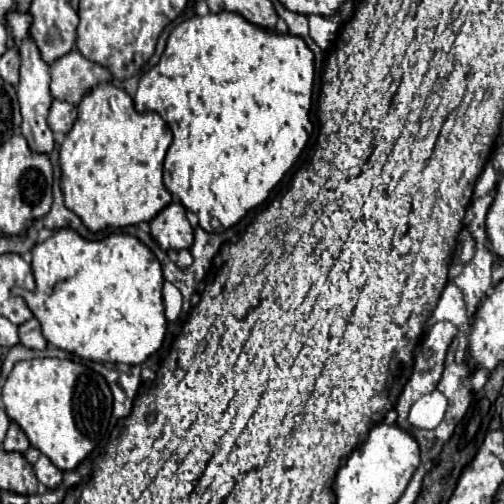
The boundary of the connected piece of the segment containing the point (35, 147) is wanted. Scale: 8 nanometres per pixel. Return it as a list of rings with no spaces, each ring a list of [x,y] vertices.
[[[14,8],[8,14],[8,26],[12,30],[12,36],[14,36],[14,40],[16,40],[18,48],[20,48],[20,56],[22,56],[20,84],[18,84],[18,102],[20,102],[20,108],[22,108],[22,136],[26,138],[32,152],[50,154],[54,150],[54,136],[52,136],[52,130],[50,130],[50,126],[46,122],[50,104],[54,100],[52,94],[50,94],[50,66],[42,62],[36,44],[28,38],[30,22],[32,22],[30,14],[20,14]]]

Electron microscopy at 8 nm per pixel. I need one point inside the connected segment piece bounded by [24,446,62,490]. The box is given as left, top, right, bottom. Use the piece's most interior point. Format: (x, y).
(47, 474)

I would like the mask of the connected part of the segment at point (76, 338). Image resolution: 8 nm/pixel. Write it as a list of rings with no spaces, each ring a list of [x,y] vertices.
[[[70,228],[56,230],[46,242],[32,248],[32,272],[36,290],[24,292],[22,296],[40,322],[44,338],[56,348],[82,360],[138,366],[162,346],[166,334],[162,268],[158,258],[134,236],[110,234],[104,240],[84,240]]]

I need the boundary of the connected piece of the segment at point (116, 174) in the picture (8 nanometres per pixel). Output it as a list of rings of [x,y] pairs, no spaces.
[[[112,82],[92,88],[92,92],[88,92],[78,104],[78,120],[60,146],[64,204],[68,204],[68,210],[72,210],[90,232],[150,222],[156,214],[172,204],[172,196],[162,180],[164,156],[170,144],[172,132],[156,112],[136,112],[132,98]]]

